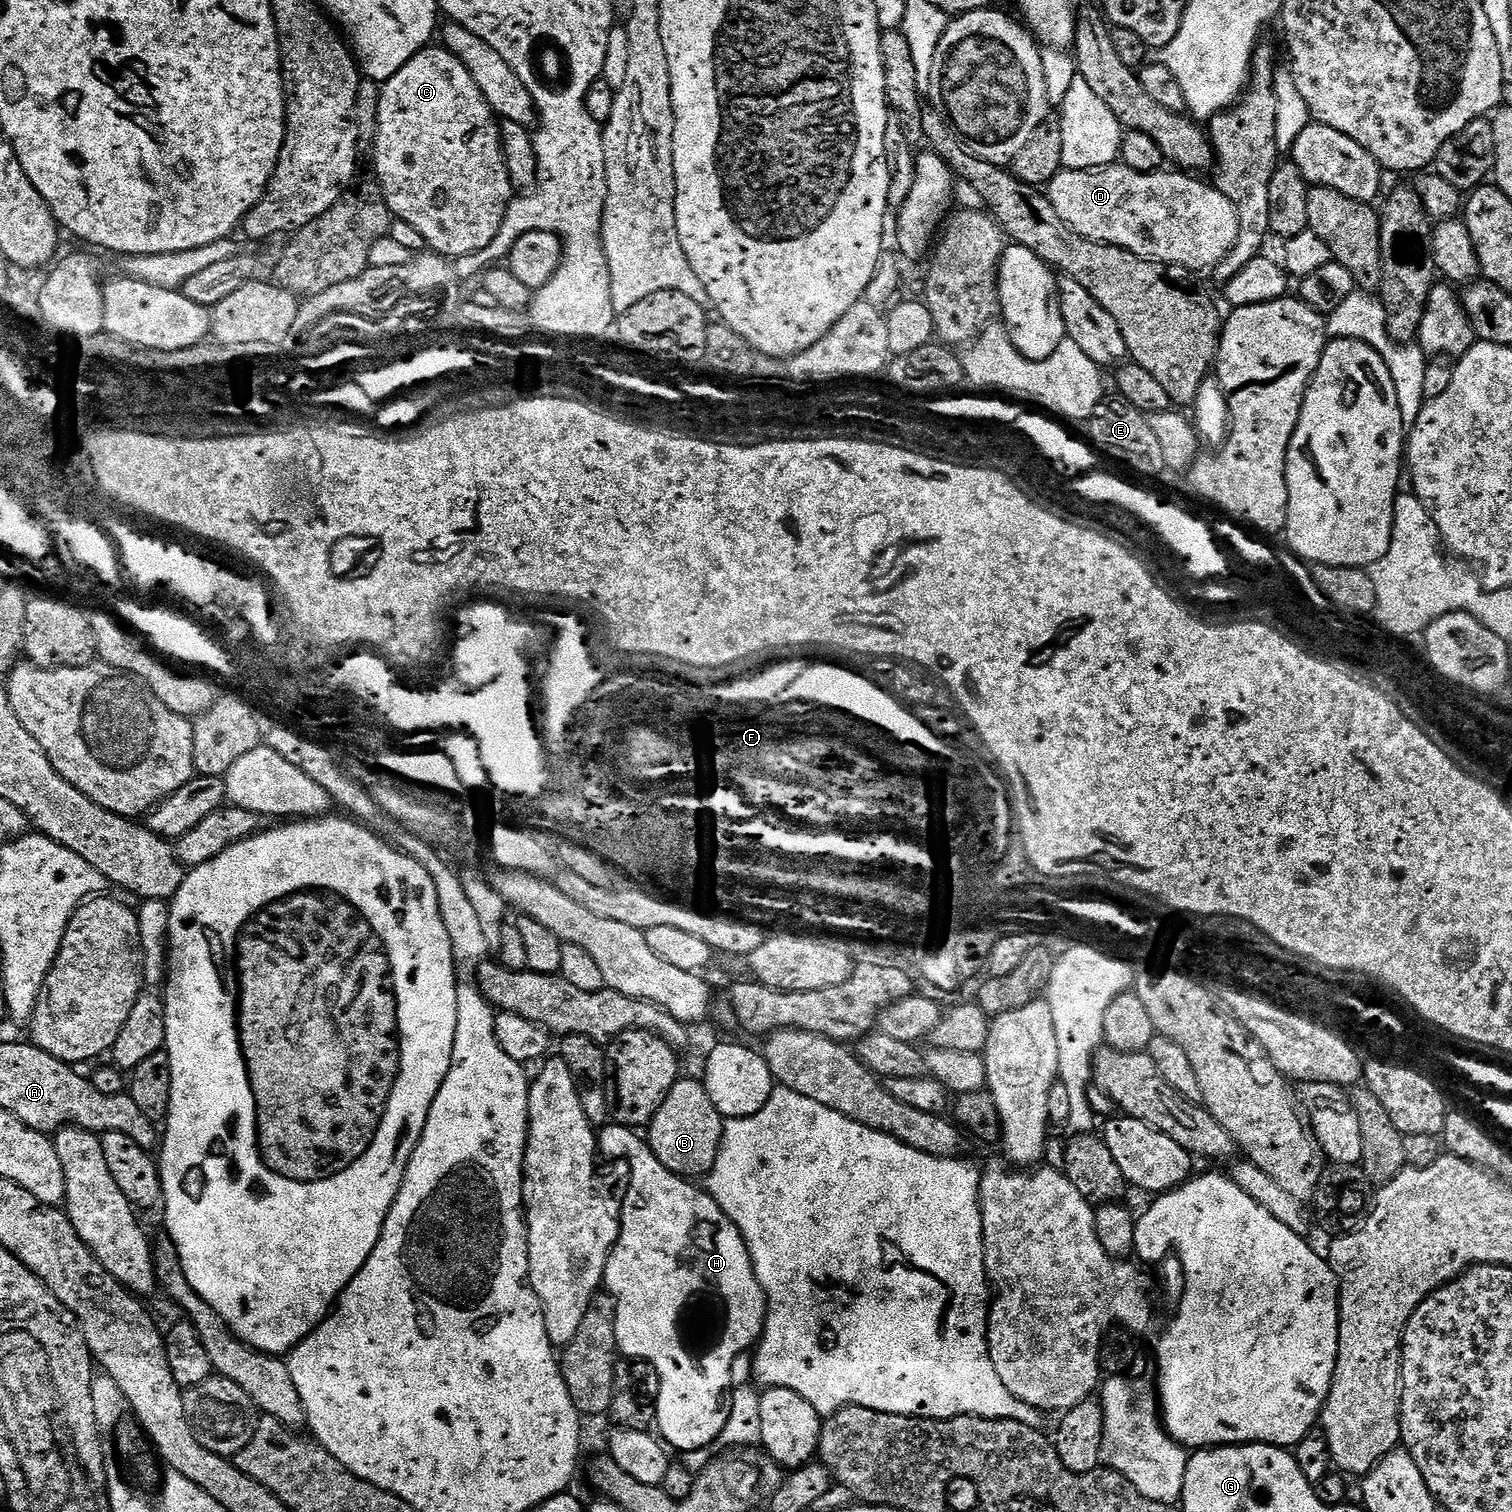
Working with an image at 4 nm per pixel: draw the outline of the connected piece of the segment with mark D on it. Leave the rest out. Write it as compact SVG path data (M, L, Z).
M1123 162L1093 171L1061 170L1046 185L1046 195L1058 212L1058 218L1062 218L1062 222L1066 222L1066 226L1070 226L1082 238L1127 248L1130 254L1138 258L1182 268L1189 273L1200 272L1203 268L1215 269L1216 265L1224 261L1226 254L1230 254L1234 242L1238 242L1238 212L1230 200L1211 183L1203 184L1195 175L1179 170L1164 171L1136 172Z

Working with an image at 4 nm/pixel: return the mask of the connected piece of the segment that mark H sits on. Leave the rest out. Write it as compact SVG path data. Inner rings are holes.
M609 1122L599 1129L598 1132L598 1148L601 1153L604 1152L608 1156L613 1156L616 1160L625 1160L628 1163L628 1193L624 1196L624 1209L619 1209L618 1219L620 1221L620 1237L618 1242L612 1245L612 1252L608 1255L608 1265L604 1271L603 1287L606 1289L607 1295L611 1296L616 1303L616 1346L617 1349L625 1357L634 1360L644 1360L647 1364L652 1364L654 1370L660 1379L660 1393L658 1394L658 1402L656 1403L656 1423L655 1427L660 1428L659 1435L662 1440L671 1446L677 1453L688 1451L696 1451L702 1447L708 1447L716 1442L719 1435L722 1434L723 1427L726 1426L729 1409L729 1397L734 1385L732 1382L732 1367L737 1356L745 1355L749 1350L757 1347L760 1335L764 1332L764 1319L768 1313L768 1300L764 1297L762 1286L758 1282L758 1274L754 1274L754 1266L750 1258L750 1250L748 1249L748 1241L742 1238L742 1234L738 1230L738 1226L734 1226L734 1222L730 1222L730 1218L726 1218L726 1214L722 1210L722 1206L718 1206L718 1202L714 1202L714 1198L703 1187L695 1188L691 1179L683 1176L676 1176L666 1168L655 1157L649 1143L643 1135L637 1134L633 1129L627 1128L625 1124ZM699 1292L713 1292L718 1294L719 1298L727 1301L726 1332L721 1334L722 1342L720 1348L712 1352L709 1359L703 1362L694 1362L689 1360L689 1355L680 1352L679 1347L675 1345L675 1336L678 1334L677 1315L680 1312L684 1301L688 1301L690 1296Z

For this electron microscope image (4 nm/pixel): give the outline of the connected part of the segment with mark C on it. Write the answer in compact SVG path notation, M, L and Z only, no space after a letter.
M429 46L418 54L414 54L414 58L410 58L410 62L406 62L406 66L402 66L402 70L398 70L398 74L394 74L394 78L383 81L379 85L379 92L377 134L374 141L376 176L380 179L380 188L384 191L382 199L388 205L389 212L397 221L409 223L414 230L422 234L427 247L433 253L445 258L457 258L486 249L486 246L493 242L494 236L498 234L499 227L502 226L503 216L514 196L514 189L510 174L506 170L498 117L486 102L482 90L478 90L478 82L474 82L474 78L470 78L470 70L466 70L466 66L462 66L462 62L458 62L458 58L454 58L454 54L450 54L442 46Z

